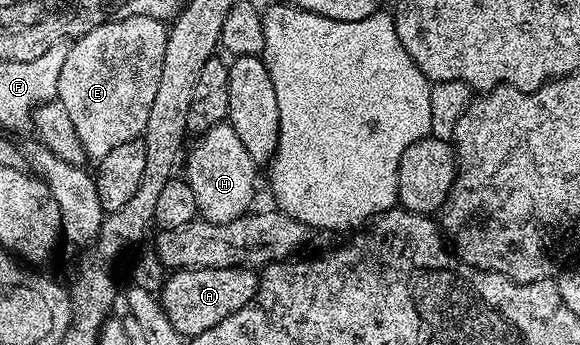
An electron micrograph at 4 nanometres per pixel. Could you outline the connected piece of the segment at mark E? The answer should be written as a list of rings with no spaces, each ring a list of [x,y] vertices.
[[[131,16],[94,26],[94,30],[71,41],[64,53],[65,61],[55,99],[66,106],[70,122],[74,122],[74,131],[78,133],[78,142],[82,142],[84,147],[85,157],[92,159],[93,156],[93,161],[99,162],[106,154],[110,154],[110,150],[114,150],[114,146],[122,146],[122,142],[143,137],[146,118],[150,118],[150,106],[154,106],[154,98],[162,82],[162,58],[166,55],[168,30],[169,25],[158,18]]]

